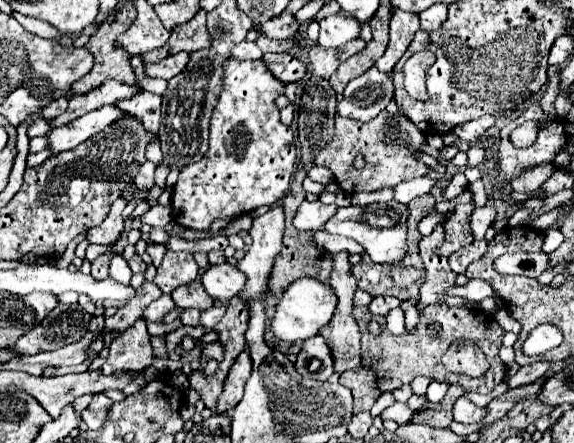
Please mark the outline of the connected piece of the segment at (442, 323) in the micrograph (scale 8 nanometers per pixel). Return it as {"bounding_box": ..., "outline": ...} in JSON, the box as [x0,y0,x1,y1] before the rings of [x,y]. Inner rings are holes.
{"bounding_box":[340,303,506,413],"outline":[[[446,303],[442,305],[430,305],[420,313],[420,323],[418,329],[414,333],[404,333],[400,337],[390,335],[386,325],[384,325],[384,317],[374,317],[370,311],[366,309],[356,309],[356,323],[360,325],[360,333],[362,333],[362,363],[358,365],[358,369],[346,371],[340,375],[340,385],[348,387],[354,395],[354,413],[360,411],[370,411],[370,407],[374,405],[374,401],[378,399],[380,393],[384,391],[394,391],[406,383],[410,383],[416,375],[426,375],[434,381],[448,381],[448,383],[460,383],[464,389],[472,387],[472,391],[488,395],[492,393],[492,389],[502,383],[504,375],[506,375],[506,365],[502,363],[498,351],[500,351],[500,343],[504,337],[504,329],[498,325],[498,321],[484,311],[476,311],[476,309],[466,309],[466,307],[450,307]],[[378,319],[380,323],[380,335],[374,337],[368,331],[368,323]],[[464,337],[472,337],[472,343],[476,343],[488,357],[490,369],[486,371],[486,377],[478,377],[472,379],[470,377],[470,385],[466,385],[466,377],[450,373],[444,369],[442,365],[442,355],[444,351],[454,343],[454,341],[462,341]]]}

